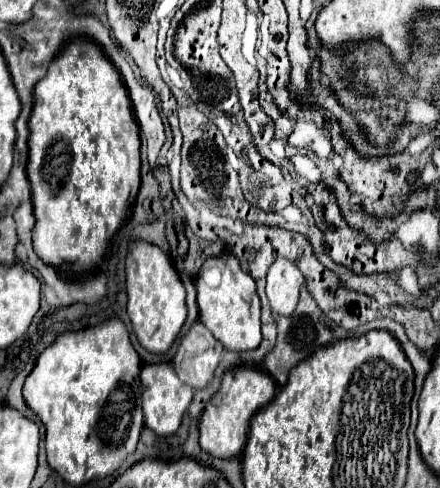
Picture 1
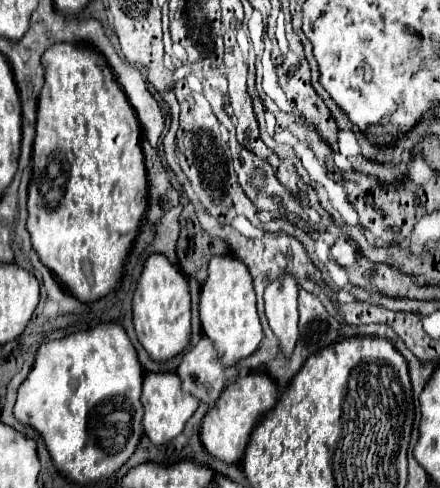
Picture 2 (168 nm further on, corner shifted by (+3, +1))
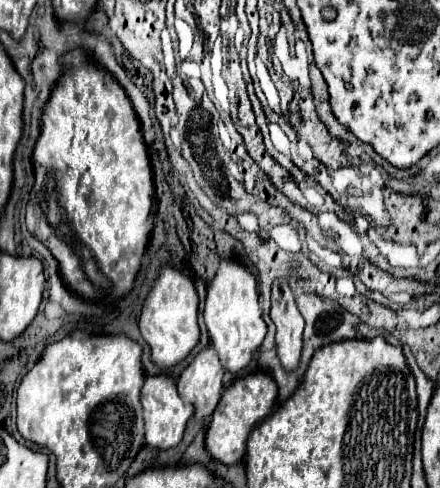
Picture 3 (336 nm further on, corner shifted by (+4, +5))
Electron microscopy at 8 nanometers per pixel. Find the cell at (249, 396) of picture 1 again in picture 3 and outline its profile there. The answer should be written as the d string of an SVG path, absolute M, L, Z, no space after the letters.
M257 372L257 374L249 374L249 376L235 380L229 388L225 388L209 420L209 428L205 434L207 452L223 464L239 462L245 456L245 444L247 444L249 432L253 430L257 422L261 422L273 410L275 400L277 400L277 384L273 382L269 374Z

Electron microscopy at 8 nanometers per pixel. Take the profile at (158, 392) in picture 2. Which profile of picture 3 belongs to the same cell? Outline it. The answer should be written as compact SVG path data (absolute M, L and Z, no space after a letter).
M165 374L147 376L141 388L141 404L143 404L143 420L145 420L145 444L151 448L161 448L161 450L177 446L185 432L187 420L193 416L195 408L181 400L175 378Z

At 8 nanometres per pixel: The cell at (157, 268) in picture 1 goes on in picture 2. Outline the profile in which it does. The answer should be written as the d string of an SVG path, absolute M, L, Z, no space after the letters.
M152 254L142 270L138 288L132 300L134 328L138 342L156 362L168 362L178 356L190 342L190 288L180 270L164 256Z

